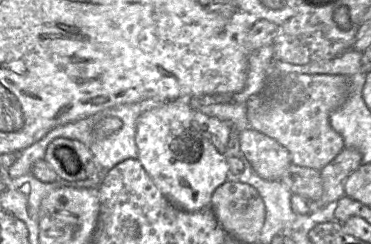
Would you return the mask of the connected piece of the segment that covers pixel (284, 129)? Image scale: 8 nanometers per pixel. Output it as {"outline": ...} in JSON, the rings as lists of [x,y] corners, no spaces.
{"outline":[[[272,67],[262,90],[246,101],[249,127],[285,147],[291,163],[320,171],[344,148],[344,141],[330,125],[330,114],[346,100],[349,78],[345,75],[282,73]]]}

